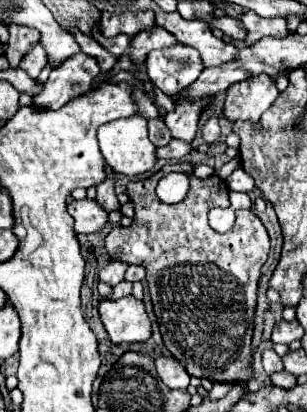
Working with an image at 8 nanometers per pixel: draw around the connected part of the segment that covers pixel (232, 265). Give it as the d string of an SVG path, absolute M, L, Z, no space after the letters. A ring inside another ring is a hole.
M188 162L165 165L153 177L145 181L131 181L127 185L127 195L135 205L135 217L131 227L113 227L105 237L105 249L111 259L129 265L143 265L147 269L147 283L153 301L153 311L163 335L163 343L169 353L183 363L189 375L199 379L211 379L215 383L247 383L253 377L253 319L257 307L257 283L261 277L261 267L269 253L269 235L261 219L247 211L235 211L237 221L231 231L217 233L207 223L207 213L213 207L229 207L229 189L223 179L211 175L207 179L197 179L193 175L193 165ZM179 172L189 175L189 191L185 199L177 205L167 205L155 195L155 187L167 173Z

